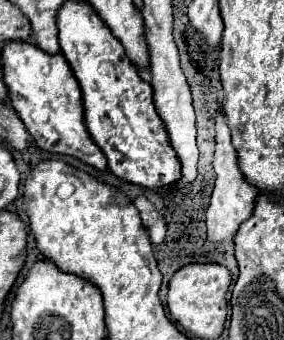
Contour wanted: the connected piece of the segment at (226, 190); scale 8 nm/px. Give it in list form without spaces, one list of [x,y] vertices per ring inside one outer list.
[[[217,114],[215,130],[217,130],[217,148],[215,148],[213,168],[215,168],[217,178],[215,178],[215,188],[213,188],[213,194],[211,194],[209,208],[207,208],[205,224],[207,224],[207,240],[211,240],[211,242],[227,242],[227,240],[233,240],[237,230],[239,230],[239,226],[247,218],[251,218],[259,190],[255,190],[255,186],[247,184],[243,174],[239,172],[237,154],[235,154],[235,148],[231,146],[231,134],[229,134],[229,128],[225,124],[225,114]]]

